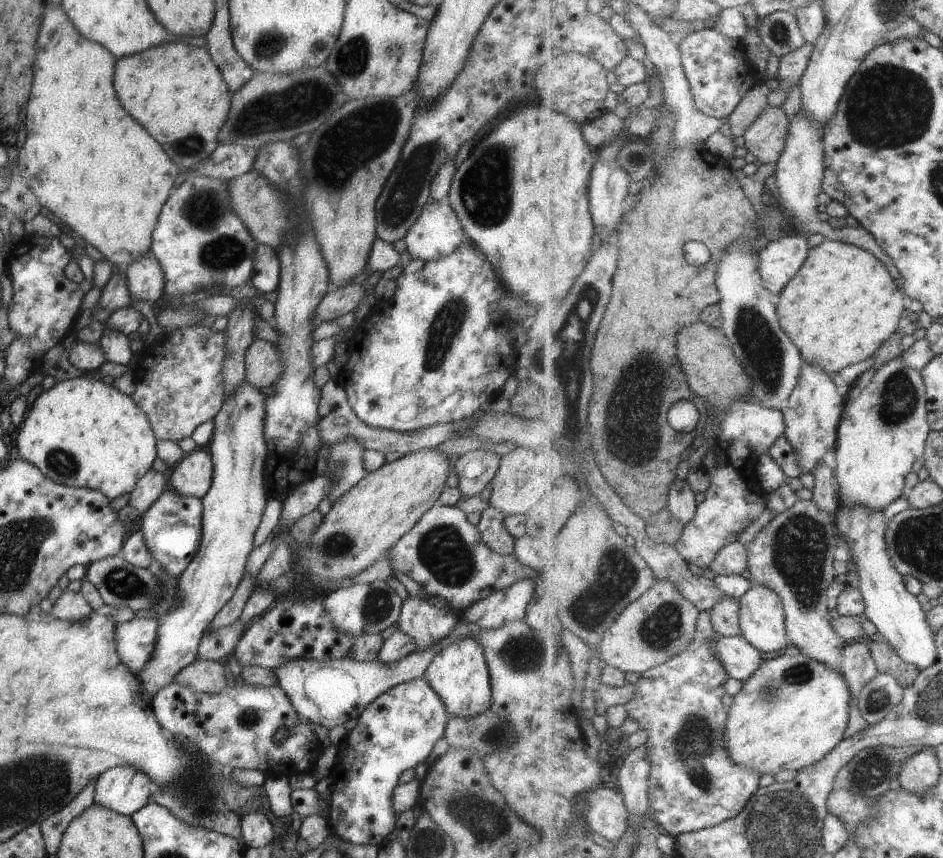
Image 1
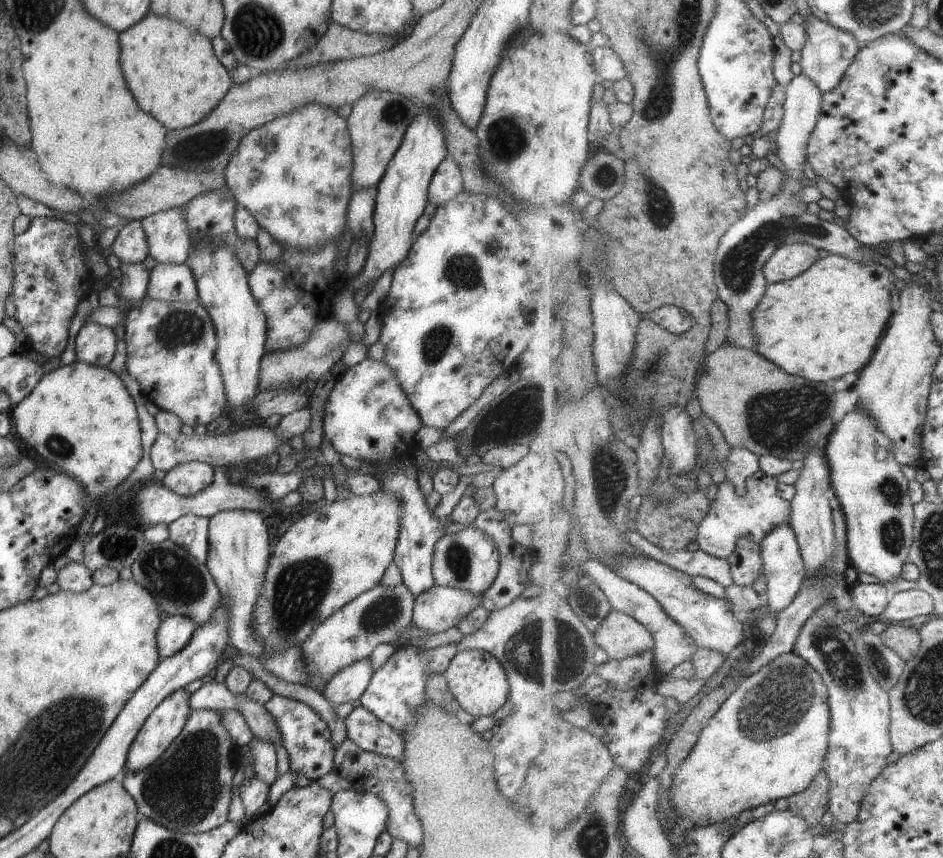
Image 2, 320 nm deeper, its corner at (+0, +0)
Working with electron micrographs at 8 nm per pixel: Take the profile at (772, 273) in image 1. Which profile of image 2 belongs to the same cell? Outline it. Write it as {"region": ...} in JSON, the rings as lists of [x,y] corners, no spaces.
{"region":[[[789,244],[775,252],[764,275],[770,284],[786,282],[804,274],[819,260],[819,250],[811,244]]]}

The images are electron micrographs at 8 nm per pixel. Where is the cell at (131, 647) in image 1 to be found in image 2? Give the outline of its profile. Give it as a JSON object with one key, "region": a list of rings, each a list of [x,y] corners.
{"region":[[[168,616],[160,620],[155,630],[155,650],[159,660],[182,650],[195,631],[195,622],[183,616]]]}

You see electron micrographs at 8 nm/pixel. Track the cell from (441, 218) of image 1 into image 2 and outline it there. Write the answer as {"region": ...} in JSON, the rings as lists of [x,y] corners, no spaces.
{"region":[[[446,156],[437,164],[427,186],[426,203],[439,207],[462,190],[462,175],[454,161]]]}

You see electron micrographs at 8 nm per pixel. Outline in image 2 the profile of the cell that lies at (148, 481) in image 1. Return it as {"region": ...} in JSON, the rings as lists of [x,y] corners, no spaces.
{"region":[[[266,425],[239,429],[233,434],[223,436],[207,436],[207,434],[199,435],[196,433],[167,436],[167,434],[158,433],[155,441],[151,444],[149,458],[153,469],[164,473],[169,472],[179,464],[191,461],[205,463],[213,468],[226,468],[233,464],[249,463],[261,458],[261,456],[273,454],[282,444],[289,444],[290,442],[291,438],[283,439],[280,435],[277,436]]]}

